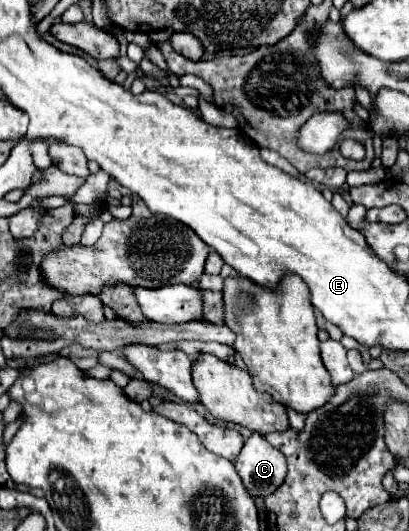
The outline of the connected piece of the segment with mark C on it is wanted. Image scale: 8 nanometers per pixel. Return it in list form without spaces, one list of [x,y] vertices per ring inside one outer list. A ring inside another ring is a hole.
[[[251,433],[251,437],[245,441],[235,461],[235,469],[251,497],[271,495],[287,475],[283,453],[271,447],[267,439],[257,433]]]

